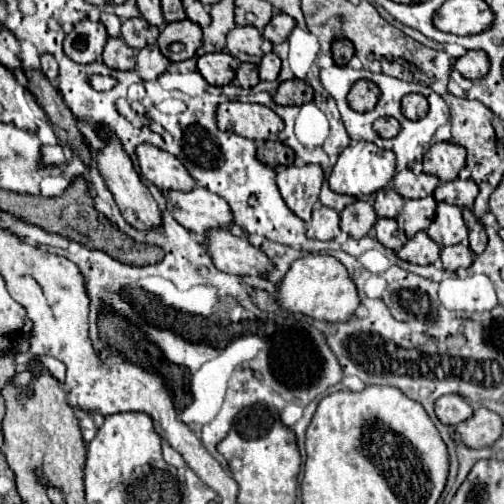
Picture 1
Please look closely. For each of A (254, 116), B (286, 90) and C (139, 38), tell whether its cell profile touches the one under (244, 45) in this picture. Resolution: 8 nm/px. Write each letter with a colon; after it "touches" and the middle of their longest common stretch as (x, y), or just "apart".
A: apart
B: apart
C: apart

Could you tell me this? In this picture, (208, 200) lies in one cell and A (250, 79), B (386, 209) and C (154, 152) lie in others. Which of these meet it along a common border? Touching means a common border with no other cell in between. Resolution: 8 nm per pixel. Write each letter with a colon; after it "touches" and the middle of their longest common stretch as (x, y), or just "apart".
A: apart
B: apart
C: touches (179, 190)

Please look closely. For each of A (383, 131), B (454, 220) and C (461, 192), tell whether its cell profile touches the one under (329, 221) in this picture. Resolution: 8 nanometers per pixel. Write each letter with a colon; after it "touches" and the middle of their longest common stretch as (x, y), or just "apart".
A: apart
B: apart
C: apart

